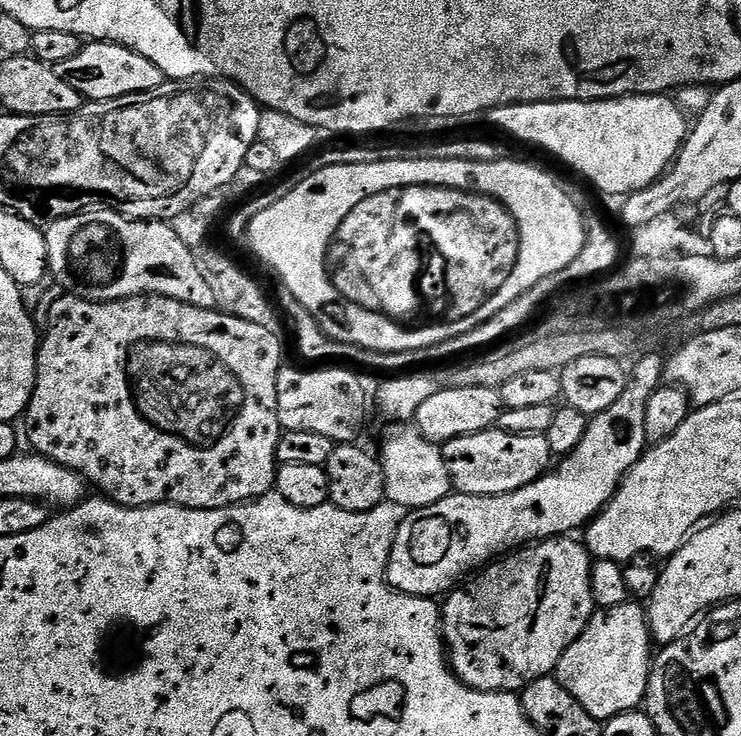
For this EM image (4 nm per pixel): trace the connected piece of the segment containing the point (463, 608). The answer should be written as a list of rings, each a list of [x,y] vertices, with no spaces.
[[[565,534],[550,540],[541,540],[531,546],[525,546],[513,551],[511,554],[505,554],[491,561],[479,574],[473,575],[467,582],[461,583],[459,586],[453,588],[451,592],[447,593],[446,599],[442,604],[442,635],[445,645],[447,645],[446,651],[450,667],[456,673],[458,679],[466,686],[477,688],[483,692],[519,693],[530,682],[534,682],[543,676],[551,676],[555,673],[562,654],[566,654],[566,650],[580,637],[582,630],[586,630],[586,626],[590,622],[594,611],[592,591],[590,590],[593,557],[581,541],[579,544],[578,541],[572,539],[576,538]]]

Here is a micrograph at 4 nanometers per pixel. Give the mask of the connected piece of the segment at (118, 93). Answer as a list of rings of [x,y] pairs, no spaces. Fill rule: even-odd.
[[[88,42],[81,47],[70,62],[55,65],[56,73],[60,75],[85,101],[117,100],[130,94],[146,94],[158,92],[165,87],[166,78],[150,58],[142,58],[134,50],[121,44],[107,42]]]

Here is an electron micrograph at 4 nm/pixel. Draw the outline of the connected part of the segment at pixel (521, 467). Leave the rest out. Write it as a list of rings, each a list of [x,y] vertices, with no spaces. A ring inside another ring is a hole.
[[[499,430],[475,432],[447,440],[442,451],[452,488],[465,496],[510,494],[522,486],[533,484],[539,476],[549,471],[554,460],[544,435],[527,436]]]

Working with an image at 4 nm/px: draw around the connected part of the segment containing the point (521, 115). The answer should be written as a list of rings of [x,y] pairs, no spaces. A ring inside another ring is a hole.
[[[668,94],[618,96],[615,100],[553,100],[543,104],[505,104],[491,109],[486,119],[496,128],[509,132],[516,140],[537,144],[553,152],[564,164],[581,172],[594,187],[608,196],[623,198],[650,186],[672,166],[680,145],[690,131],[689,117]]]

